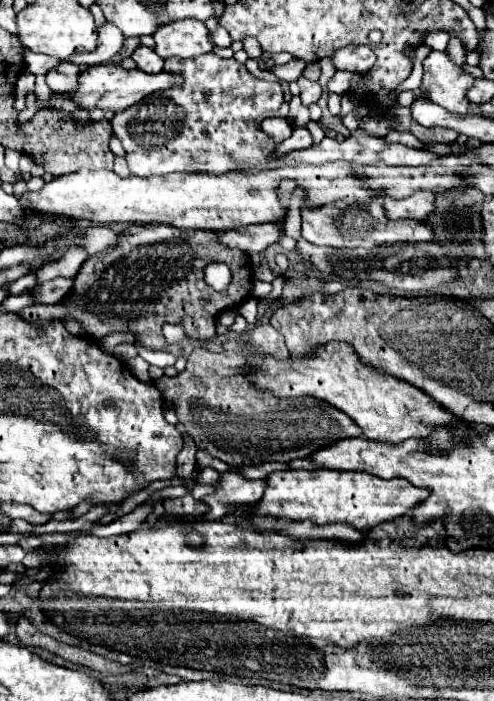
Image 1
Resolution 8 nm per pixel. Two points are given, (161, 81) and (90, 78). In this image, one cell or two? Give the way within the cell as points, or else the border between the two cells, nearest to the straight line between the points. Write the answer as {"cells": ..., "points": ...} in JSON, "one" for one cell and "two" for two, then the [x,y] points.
{"cells":"one","points":[[110,83],[99,78]]}

